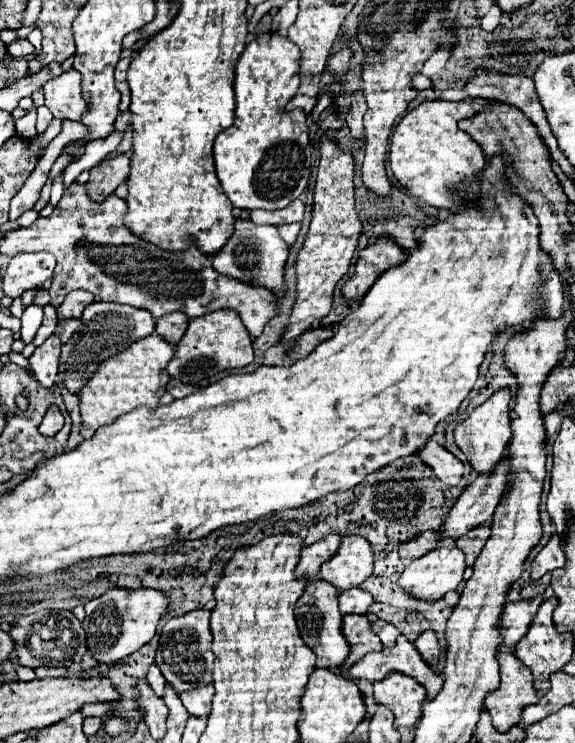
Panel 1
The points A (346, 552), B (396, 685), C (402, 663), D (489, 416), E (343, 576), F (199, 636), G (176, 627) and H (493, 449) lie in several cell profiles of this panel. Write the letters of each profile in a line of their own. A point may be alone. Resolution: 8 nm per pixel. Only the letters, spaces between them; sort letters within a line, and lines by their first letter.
A E
B
C
D H
F G

